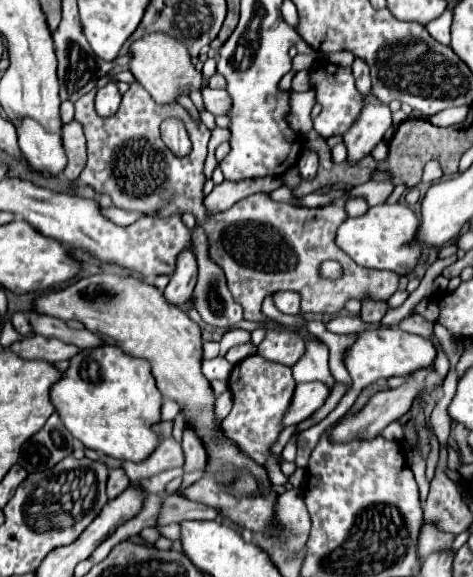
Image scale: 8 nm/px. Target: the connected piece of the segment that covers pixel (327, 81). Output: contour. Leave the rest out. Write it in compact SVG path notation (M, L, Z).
M326 63L326 67L316 67L310 75L310 83L316 89L316 97L318 103L322 105L320 115L314 121L314 129L322 135L322 137L332 137L332 135L344 135L344 131L348 131L348 127L358 119L360 113L360 105L362 105L362 97L354 87L354 77L348 69L336 67Z

